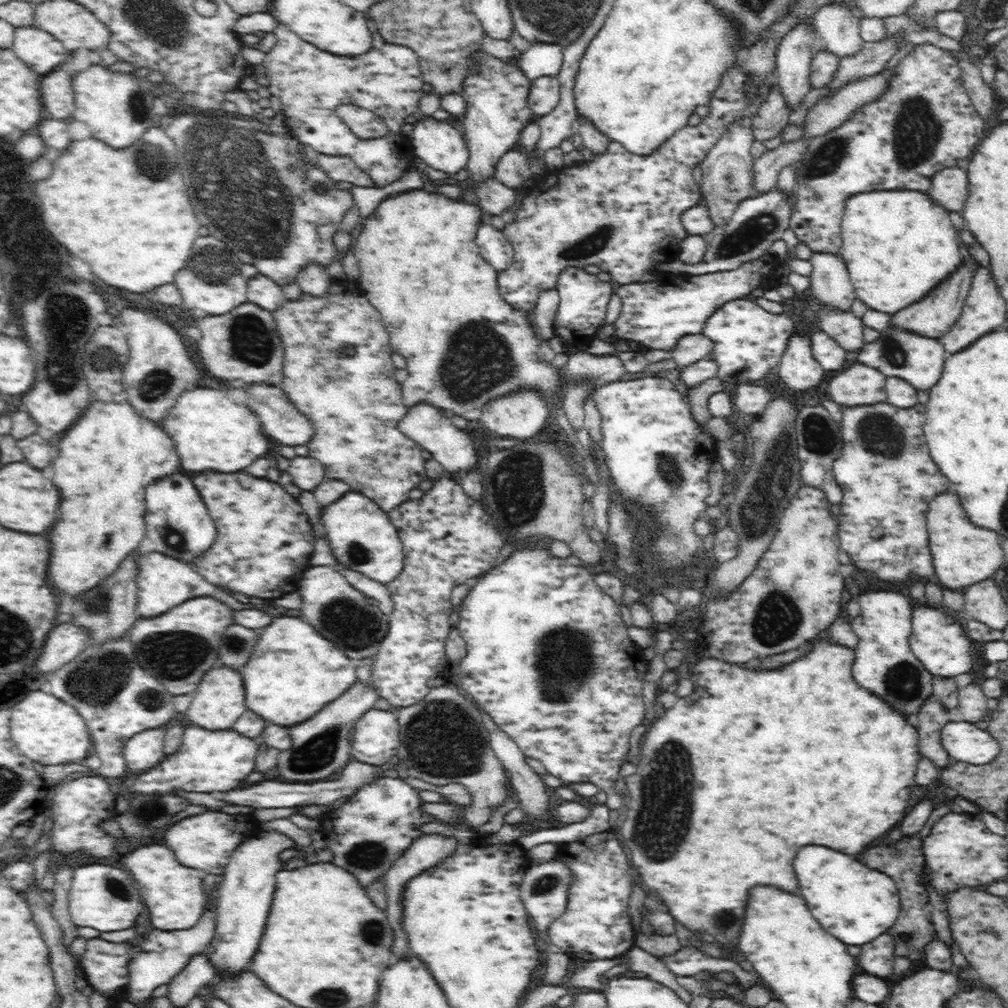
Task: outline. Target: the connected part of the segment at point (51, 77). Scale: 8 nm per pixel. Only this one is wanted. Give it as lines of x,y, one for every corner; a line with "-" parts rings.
57,68
42,78
44,82
40,82
44,112
48,112
52,118
66,118
73,115
75,96
71,76
71,71

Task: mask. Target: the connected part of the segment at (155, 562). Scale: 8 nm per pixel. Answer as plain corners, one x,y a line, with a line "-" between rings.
146,551
143,553
132,552
138,555
138,578
137,584
137,610
139,618
155,618
155,616
163,615
166,611
179,606
191,600
193,597
217,598
218,600
226,600
226,605
231,609
256,608
252,604
260,604
260,602
251,602
242,604
238,600
234,600
227,592
222,592
220,588
216,588
214,584
206,580
188,561
172,558
171,556
161,554
160,551

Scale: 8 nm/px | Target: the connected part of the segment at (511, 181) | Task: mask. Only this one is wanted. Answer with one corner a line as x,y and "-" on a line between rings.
514,150
506,152
495,164
494,175
510,188
522,186
530,178
527,155

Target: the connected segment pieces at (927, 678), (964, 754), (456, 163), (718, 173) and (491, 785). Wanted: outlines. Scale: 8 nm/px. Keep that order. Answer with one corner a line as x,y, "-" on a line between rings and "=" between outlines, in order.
876,588
858,594
859,616
851,617
849,623
859,641
854,652
852,675
864,688
880,694
884,702
894,706
908,718
922,707
925,698
933,694
933,675
916,658
910,648
912,604
903,590
896,588
=
950,721
942,729
940,740
954,761
977,766
990,763
999,754
999,742
974,723
=
416,116
410,139
415,157
428,167
456,174
469,159
469,150
460,130
432,116
=
740,120
740,124
732,124
732,128
728,128
728,132
720,137
720,144
716,143
716,148
712,148
712,152
708,152
701,162
701,204
707,208
713,228
724,226
732,218
739,202
755,197
758,193
752,186
753,158
750,148
754,137
751,120
=
451,682
432,688
428,696
410,707
394,711
400,726
398,771
436,786
452,782
464,784
472,796
471,804
464,807
461,817
466,822
465,826
479,827
490,822
494,812
506,800
506,785
510,784
510,780
490,745
491,734
478,711
478,705
456,683

